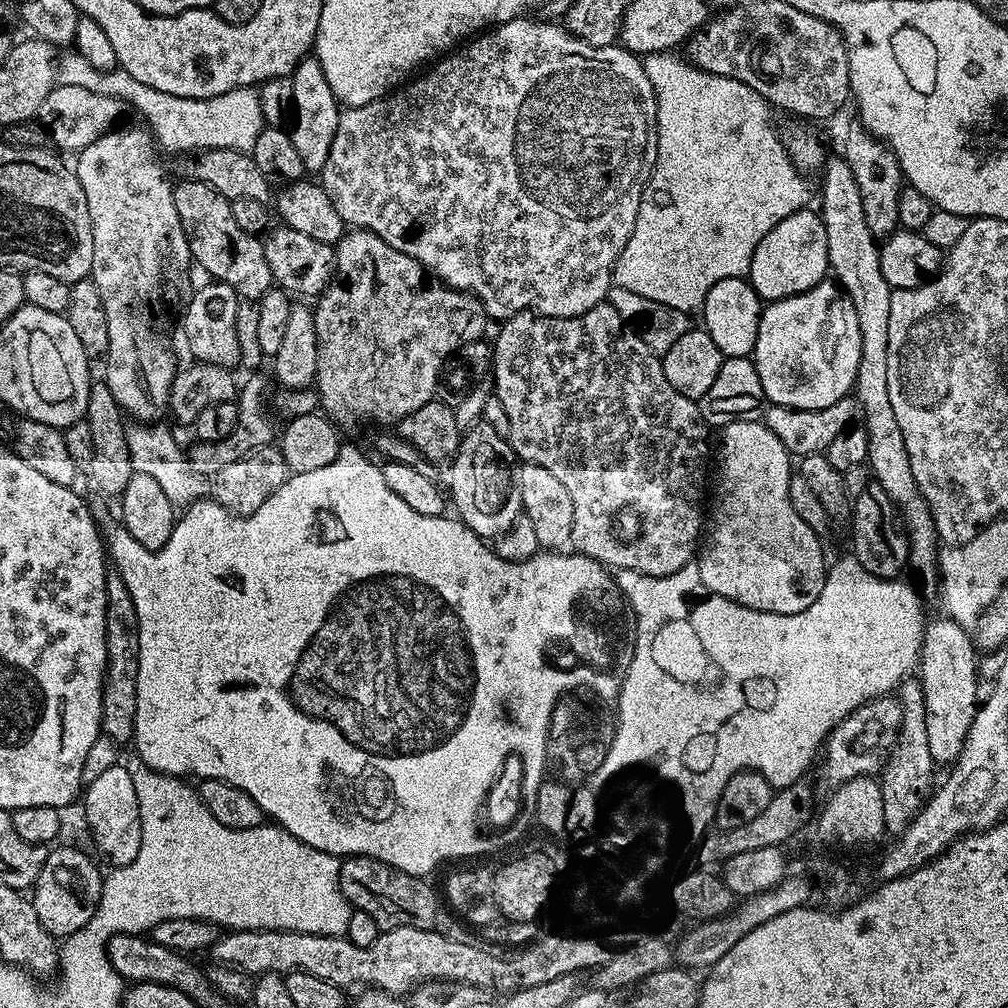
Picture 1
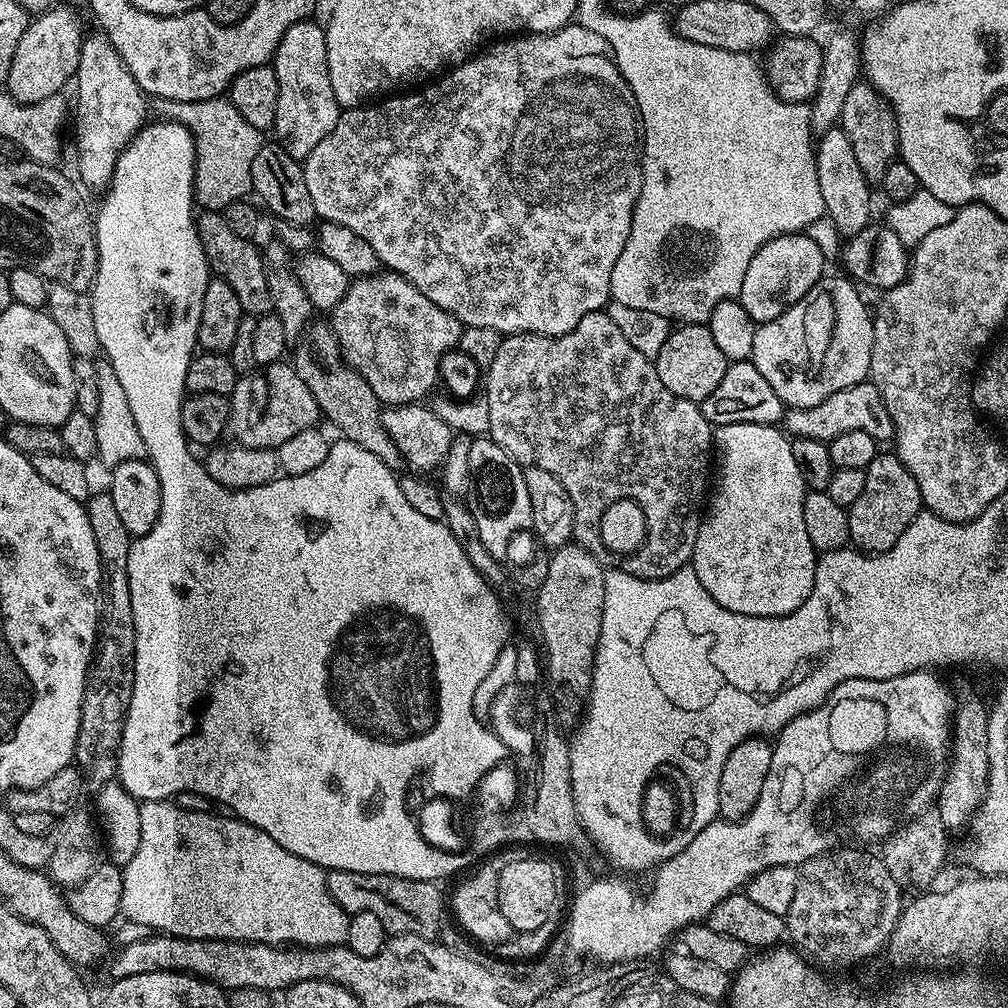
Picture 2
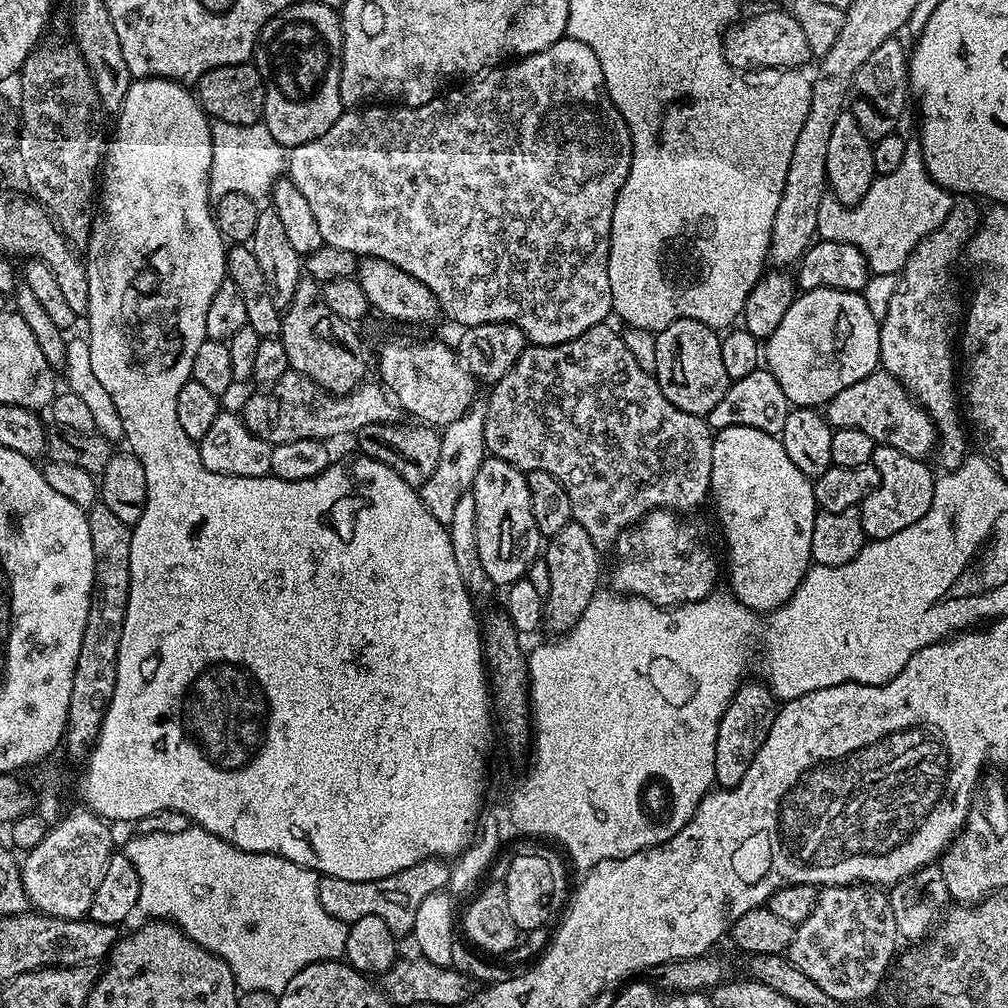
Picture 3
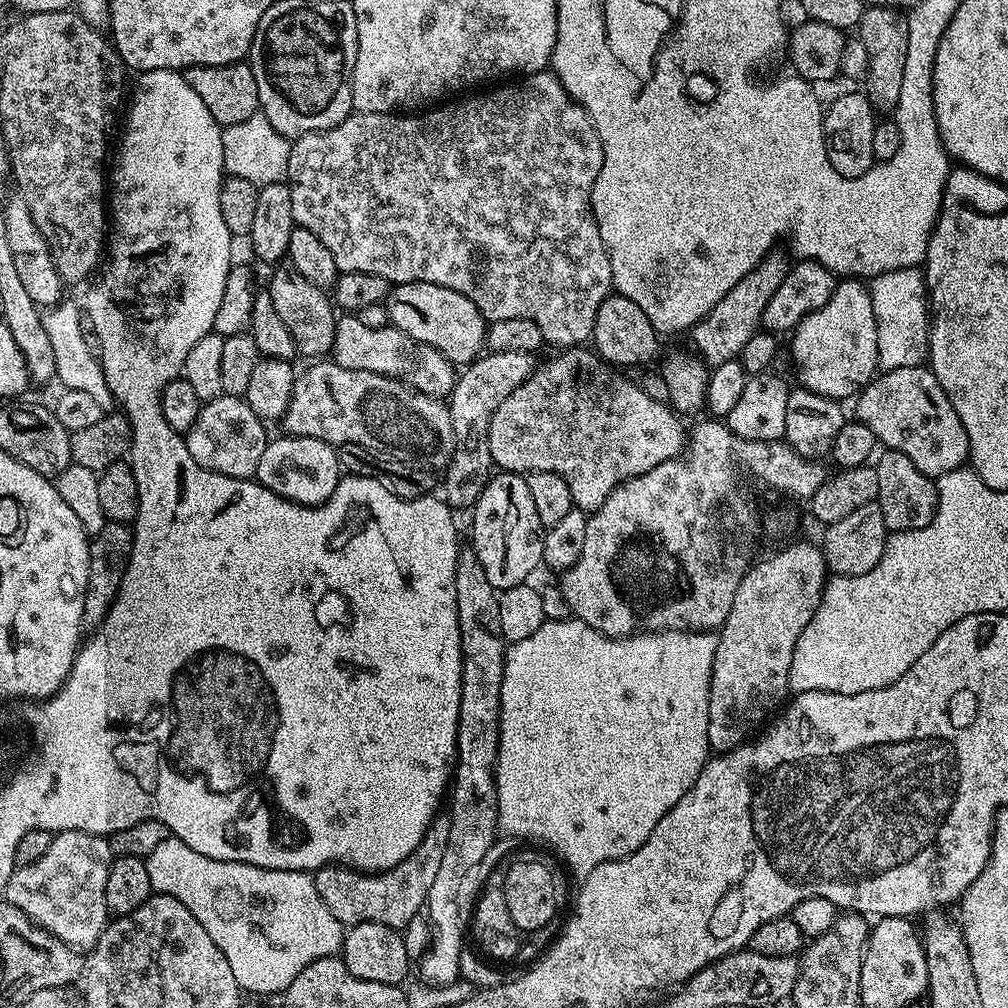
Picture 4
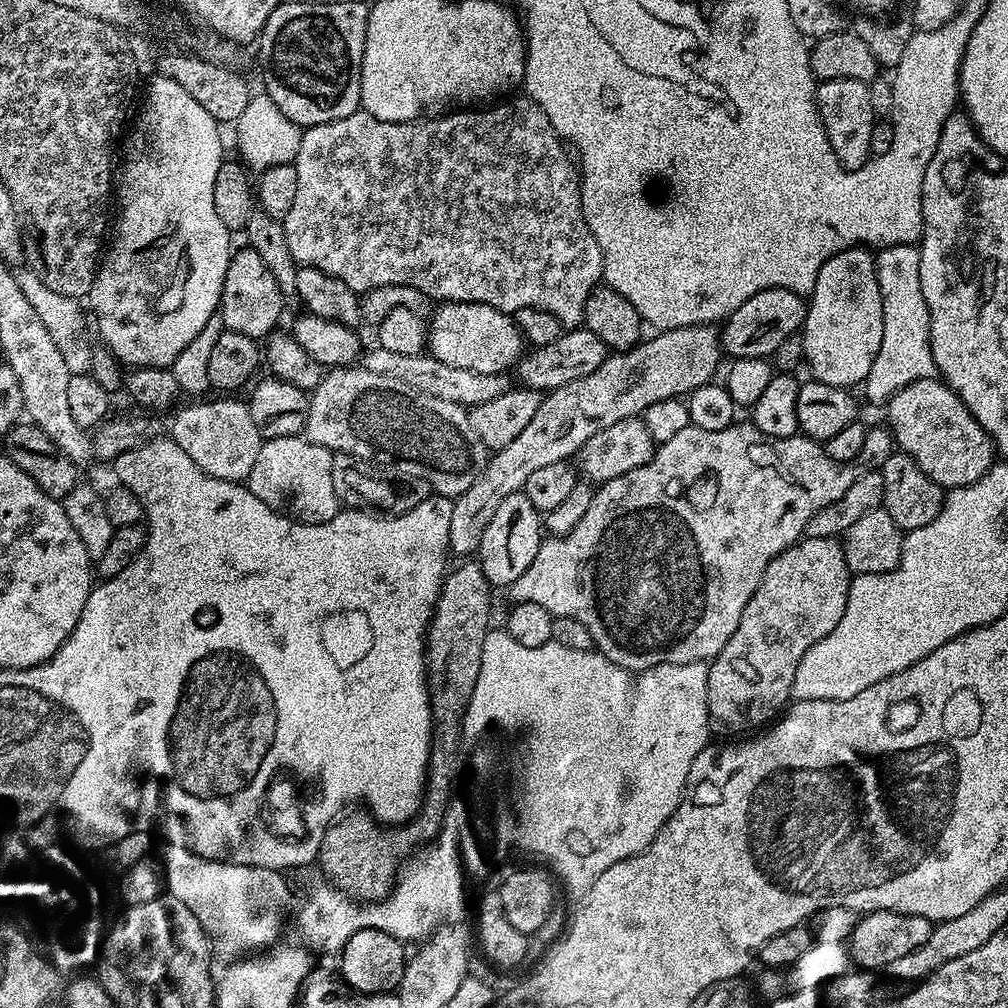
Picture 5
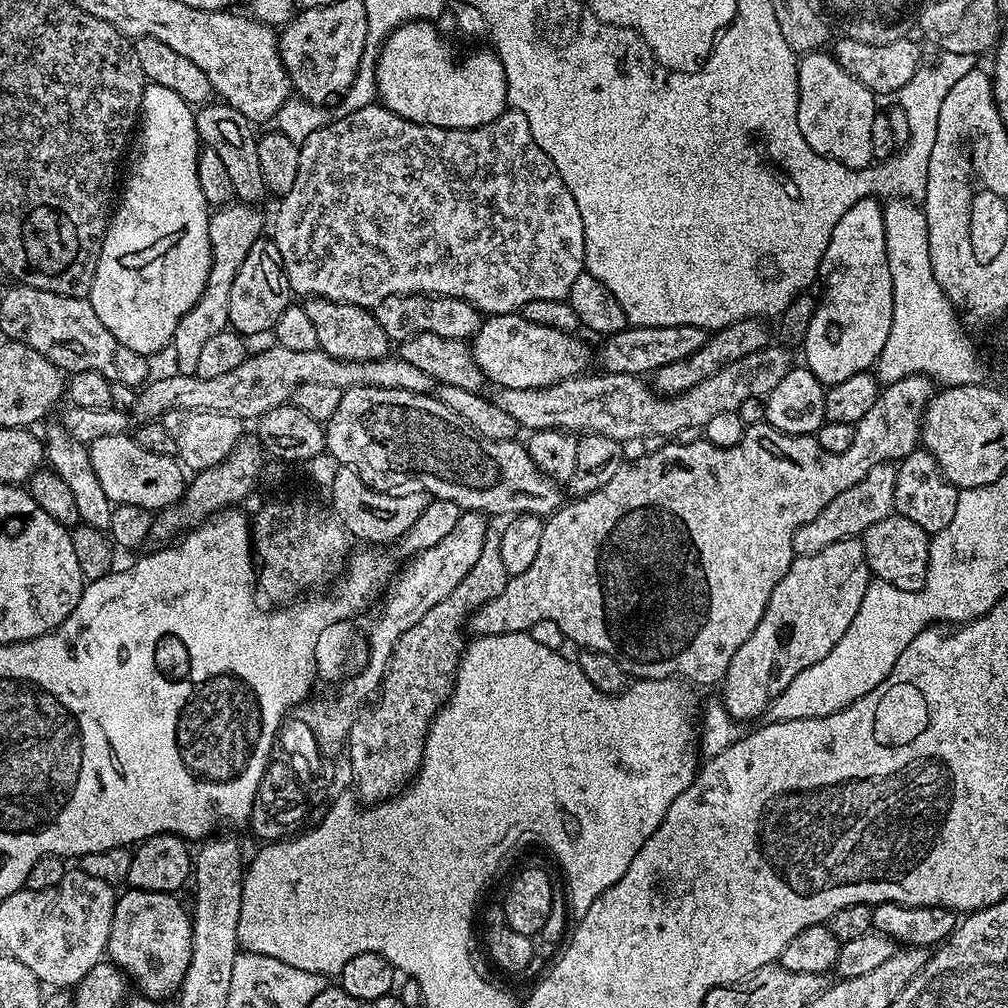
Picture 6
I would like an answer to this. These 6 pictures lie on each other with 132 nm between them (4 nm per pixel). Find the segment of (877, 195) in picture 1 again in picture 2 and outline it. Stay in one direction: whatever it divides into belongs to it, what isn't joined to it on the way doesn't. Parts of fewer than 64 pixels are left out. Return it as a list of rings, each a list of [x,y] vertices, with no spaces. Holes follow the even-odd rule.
[[[857,82],[850,94],[846,94],[838,126],[846,134],[846,138],[850,138],[850,146],[862,174],[870,182],[879,182],[886,174],[886,166],[897,159],[900,147],[896,133],[896,116],[888,100],[872,84]]]

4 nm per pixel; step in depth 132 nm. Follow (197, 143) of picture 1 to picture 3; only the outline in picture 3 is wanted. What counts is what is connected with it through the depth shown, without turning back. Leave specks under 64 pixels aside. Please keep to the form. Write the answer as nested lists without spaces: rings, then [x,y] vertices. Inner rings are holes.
[[[212,120],[212,161],[210,162],[209,197],[226,194],[246,194],[246,198],[263,201],[277,180],[286,172],[286,150],[274,142],[274,134],[262,122],[238,126],[234,122]]]

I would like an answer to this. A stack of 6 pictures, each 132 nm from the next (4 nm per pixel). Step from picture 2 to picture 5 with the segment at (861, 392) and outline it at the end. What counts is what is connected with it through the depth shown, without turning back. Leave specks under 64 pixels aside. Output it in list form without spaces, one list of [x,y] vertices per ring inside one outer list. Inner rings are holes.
[[[933,378],[910,382],[886,405],[887,427],[895,447],[906,453],[941,488],[951,490],[978,482],[992,469],[994,445],[986,430],[943,380]],[[993,456],[993,457],[992,457]]]

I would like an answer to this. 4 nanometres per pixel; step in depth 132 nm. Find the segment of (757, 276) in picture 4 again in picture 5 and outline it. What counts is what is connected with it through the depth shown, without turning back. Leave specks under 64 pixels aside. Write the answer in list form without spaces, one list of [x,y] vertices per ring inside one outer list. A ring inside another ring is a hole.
[[[695,324],[685,328],[665,328],[657,331],[656,336],[641,339],[636,347],[628,351],[617,351],[604,360],[594,374],[586,374],[586,378],[578,378],[578,382],[570,382],[561,388],[553,388],[541,399],[538,410],[534,410],[534,418],[514,442],[495,449],[488,457],[488,465],[478,478],[474,478],[474,486],[470,486],[461,496],[452,500],[450,510],[450,538],[448,550],[453,557],[468,558],[479,553],[482,534],[486,534],[486,526],[490,526],[490,518],[494,518],[499,504],[510,498],[510,494],[519,492],[526,486],[526,478],[534,474],[534,470],[542,470],[542,466],[550,466],[559,460],[568,462],[579,453],[580,447],[594,434],[606,430],[606,426],[614,426],[614,422],[630,420],[644,414],[654,403],[675,401],[687,397],[689,392],[698,390],[703,384],[713,383],[716,371],[720,368],[720,335],[711,324]]]

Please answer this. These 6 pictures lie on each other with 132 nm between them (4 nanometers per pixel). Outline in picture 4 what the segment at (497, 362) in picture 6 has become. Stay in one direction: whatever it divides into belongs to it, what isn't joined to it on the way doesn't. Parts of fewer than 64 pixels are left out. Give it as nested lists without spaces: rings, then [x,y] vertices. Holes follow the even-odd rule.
[[[406,282],[389,291],[386,307],[391,327],[410,334],[410,338],[418,338],[418,342],[426,346],[434,346],[434,350],[441,352],[454,365],[467,366],[485,351],[484,315],[470,298],[466,298],[466,294],[458,294],[458,290],[430,282]]]

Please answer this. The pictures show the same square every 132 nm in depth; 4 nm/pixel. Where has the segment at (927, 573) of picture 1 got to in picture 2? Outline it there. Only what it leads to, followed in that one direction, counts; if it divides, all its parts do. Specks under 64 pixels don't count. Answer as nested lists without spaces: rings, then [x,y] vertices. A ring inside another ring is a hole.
[[[839,126],[826,130],[819,135],[818,141],[814,146],[816,152],[816,173],[818,174],[818,190],[822,190],[824,199],[824,210],[827,219],[832,219],[832,224],[841,232],[841,237],[847,238],[854,236],[862,231],[863,228],[869,227],[872,216],[872,192],[870,181],[862,174],[858,167],[858,161],[854,155],[854,150],[850,146],[850,138]]]

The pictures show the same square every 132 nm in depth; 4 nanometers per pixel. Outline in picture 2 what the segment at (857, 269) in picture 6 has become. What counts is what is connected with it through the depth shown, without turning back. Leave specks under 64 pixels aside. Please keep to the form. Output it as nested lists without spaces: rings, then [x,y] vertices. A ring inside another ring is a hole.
[[[825,275],[800,301],[773,321],[759,325],[754,334],[752,365],[774,386],[774,394],[788,408],[818,406],[822,398],[869,379],[873,313],[860,297],[860,288],[851,279],[840,276]]]

